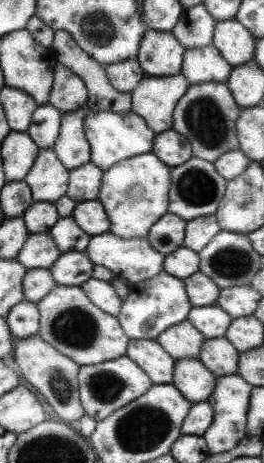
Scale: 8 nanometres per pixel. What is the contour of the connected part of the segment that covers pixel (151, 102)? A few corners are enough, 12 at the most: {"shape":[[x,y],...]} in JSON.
{"shape":[[180,73],[144,75],[130,111],[155,134],[172,129],[175,104],[189,86]]}

